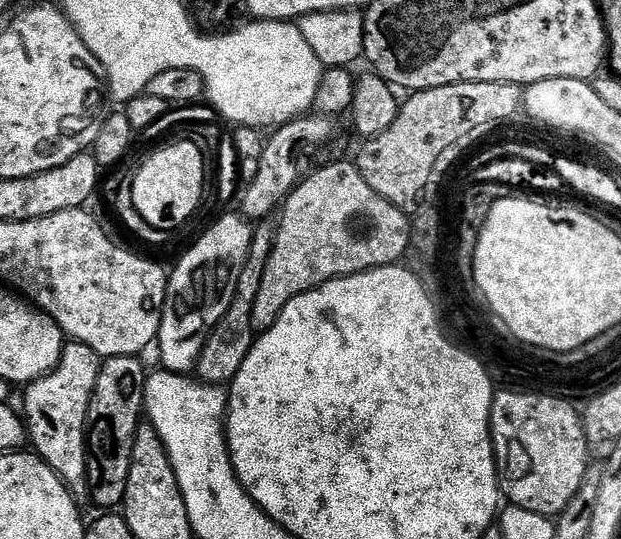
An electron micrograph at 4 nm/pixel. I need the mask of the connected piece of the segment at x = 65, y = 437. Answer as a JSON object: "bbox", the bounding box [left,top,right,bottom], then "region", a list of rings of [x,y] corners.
{"bbox":[24,353,100,496],"region":[[[92,353],[90,365],[74,369],[64,360],[47,375],[41,375],[25,388],[26,411],[24,422],[28,428],[28,439],[39,459],[43,459],[53,471],[62,476],[75,496],[86,491],[86,459],[88,463],[88,420],[90,402],[96,389],[100,356]]]}

